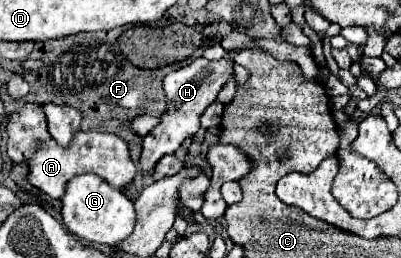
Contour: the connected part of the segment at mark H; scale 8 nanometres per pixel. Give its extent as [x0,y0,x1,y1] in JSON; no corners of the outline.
[140,49,238,175]

